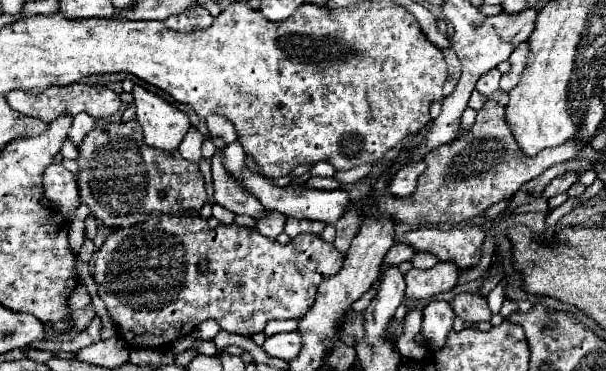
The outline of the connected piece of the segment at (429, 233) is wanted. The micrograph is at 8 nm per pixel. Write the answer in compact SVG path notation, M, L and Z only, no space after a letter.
M453 227L453 229L447 229L447 231L441 231L441 229L417 229L417 231L409 231L409 233L401 235L401 237L395 237L395 243L407 243L417 253L425 251L425 253L435 255L439 261L451 261L459 269L469 269L477 261L477 249L481 247L483 239L485 239L485 235L477 227Z

